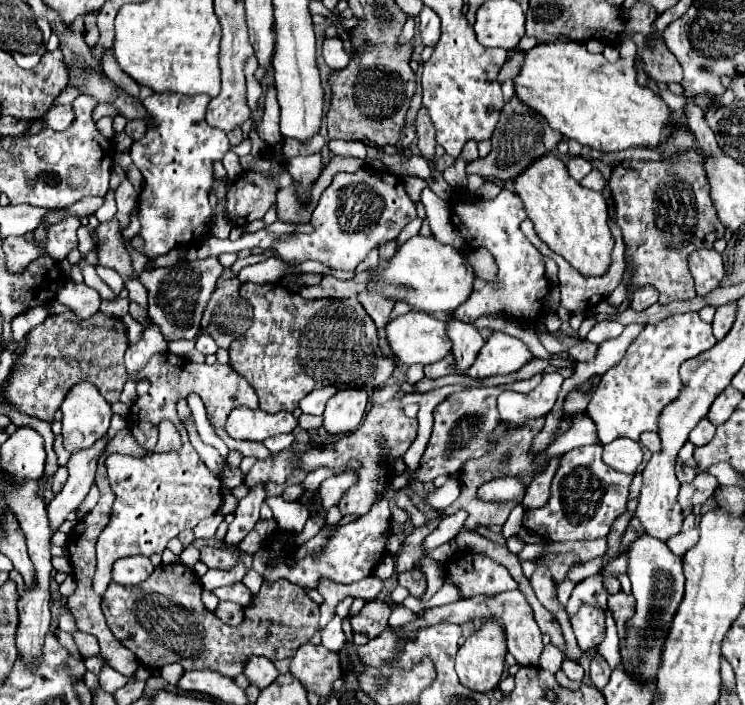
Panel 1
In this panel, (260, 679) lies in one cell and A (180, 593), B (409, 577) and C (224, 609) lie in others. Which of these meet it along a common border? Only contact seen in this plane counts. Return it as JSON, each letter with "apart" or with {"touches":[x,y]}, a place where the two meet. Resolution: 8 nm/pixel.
{"A":{"touches":[258,655]},"B":"apart","C":"apart"}

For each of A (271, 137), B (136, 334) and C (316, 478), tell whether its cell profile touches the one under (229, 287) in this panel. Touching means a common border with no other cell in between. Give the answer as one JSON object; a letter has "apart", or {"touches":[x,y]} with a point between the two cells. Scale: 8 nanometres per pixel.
{"A":"apart","B":"apart","C":"apart"}

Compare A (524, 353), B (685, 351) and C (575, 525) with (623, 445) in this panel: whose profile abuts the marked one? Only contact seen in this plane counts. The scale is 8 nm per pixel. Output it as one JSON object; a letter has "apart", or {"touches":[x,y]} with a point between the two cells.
{"A":"apart","B":{"touches":[620,437]},"C":{"touches":[610,466]}}

